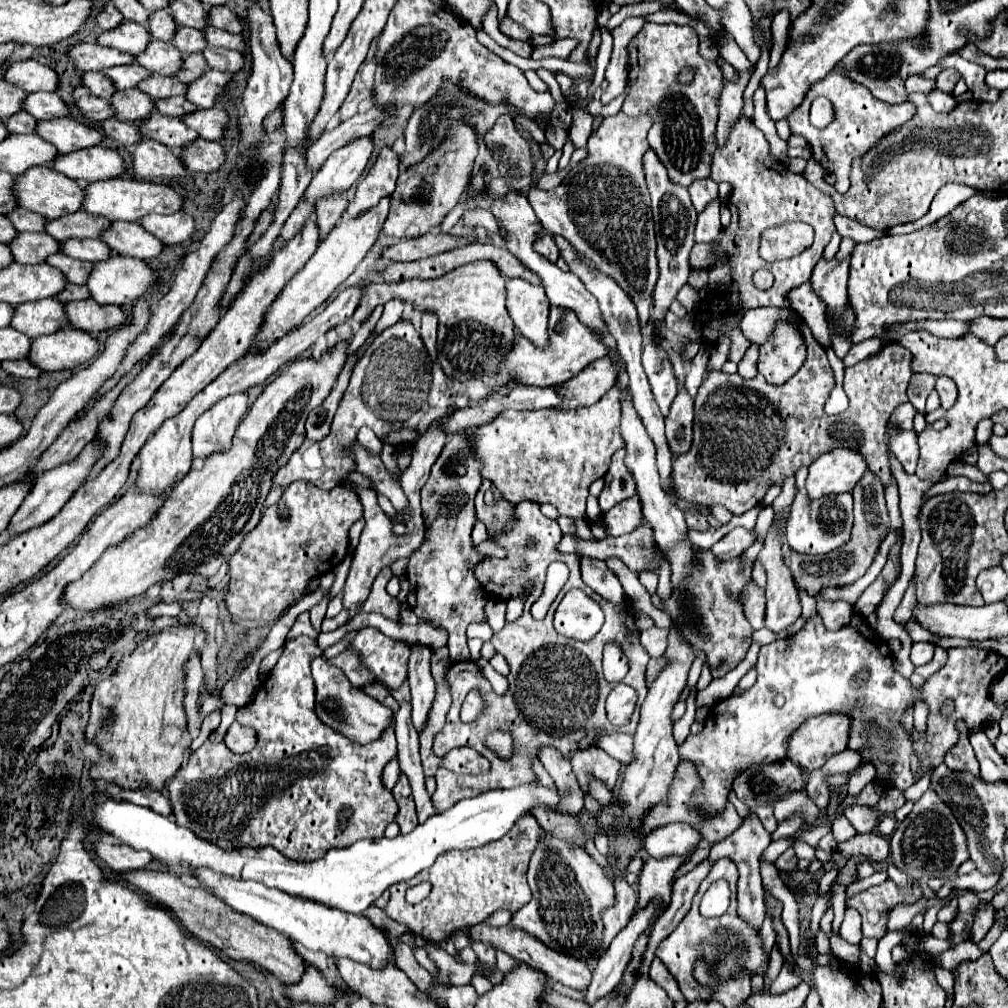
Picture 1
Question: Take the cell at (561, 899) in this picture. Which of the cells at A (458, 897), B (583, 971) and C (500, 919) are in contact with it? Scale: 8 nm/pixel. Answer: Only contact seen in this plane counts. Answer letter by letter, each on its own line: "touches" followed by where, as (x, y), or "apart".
A: touches (527, 876)
B: touches (548, 946)
C: touches (510, 918)

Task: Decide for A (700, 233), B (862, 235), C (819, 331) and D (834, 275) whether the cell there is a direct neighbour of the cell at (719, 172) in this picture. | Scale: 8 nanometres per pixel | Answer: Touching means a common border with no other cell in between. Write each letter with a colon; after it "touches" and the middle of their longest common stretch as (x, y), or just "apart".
A: touches (719, 234)
B: touches (834, 222)
C: touches (789, 290)
D: touches (813, 268)

